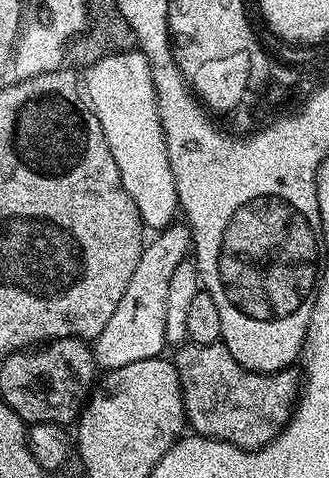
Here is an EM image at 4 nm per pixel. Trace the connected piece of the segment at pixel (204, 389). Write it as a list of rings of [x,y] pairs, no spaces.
[[[220,341],[211,345],[181,345],[176,351],[177,356],[172,356],[171,362],[177,368],[177,376],[181,382],[185,418],[196,434],[227,441],[244,451],[257,451],[270,443],[289,424],[299,394],[299,375],[298,372],[296,375],[296,370],[272,371],[270,375],[247,371],[239,365],[239,361],[235,361],[235,357],[231,357],[231,353]]]

